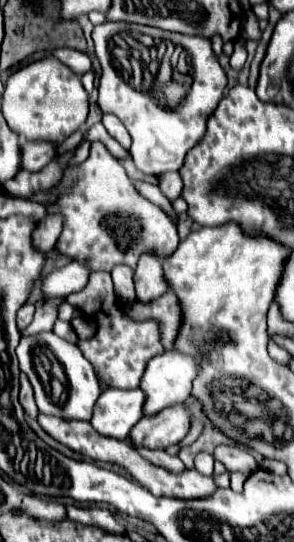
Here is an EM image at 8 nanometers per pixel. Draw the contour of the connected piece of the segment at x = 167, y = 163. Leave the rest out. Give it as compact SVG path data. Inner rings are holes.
M105 22L105 24L95 26L95 30L93 30L95 56L101 64L97 104L103 112L115 114L125 124L125 128L133 140L131 142L131 158L133 158L135 166L145 174L157 176L157 174L167 172L167 170L179 170L185 154L205 134L207 118L217 108L219 100L223 98L223 90L227 86L227 74L225 74L223 66L219 64L219 56L213 52L209 38L187 36L187 34L177 34L177 32L165 32L159 28L153 30L147 26L139 26L141 34L151 34L153 38L171 40L173 44L183 46L193 58L193 84L191 84L187 96L181 98L181 102L173 110L163 108L161 104L157 104L157 100L151 94L135 90L127 80L123 80L123 76L113 68L113 64L109 60L107 40L111 40L113 34L123 32L123 30L131 30L131 28L133 28L133 24L125 24L125 22Z

